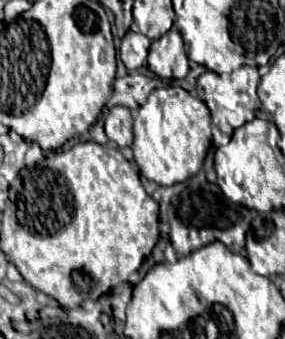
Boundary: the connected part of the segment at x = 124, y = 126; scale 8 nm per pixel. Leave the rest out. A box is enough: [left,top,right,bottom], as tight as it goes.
[104,107,132,147]

